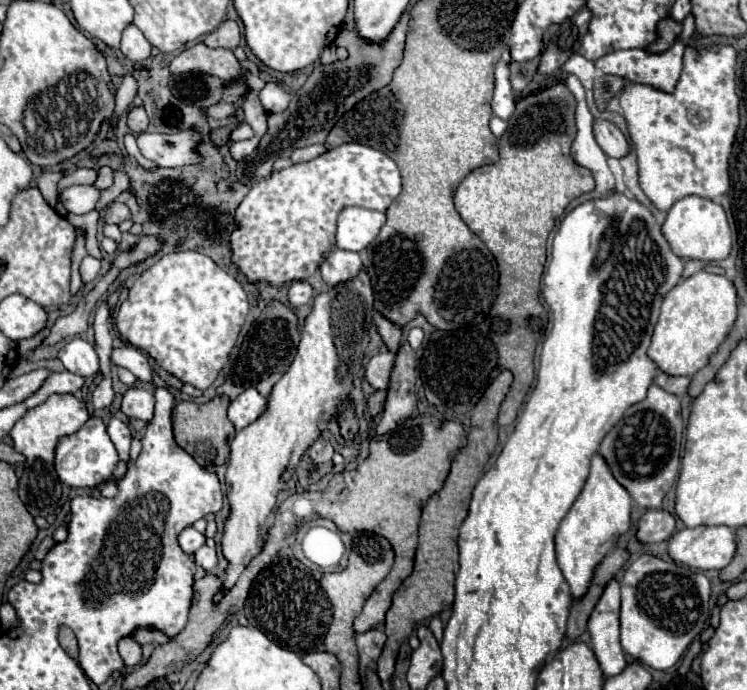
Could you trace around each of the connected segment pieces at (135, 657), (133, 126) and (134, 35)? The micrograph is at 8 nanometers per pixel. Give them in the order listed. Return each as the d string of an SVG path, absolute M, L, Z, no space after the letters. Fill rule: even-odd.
M123 638L119 642L119 654L127 666L139 666L141 662L141 646L133 638Z
M133 108L133 110L129 112L129 116L127 116L127 126L129 126L129 130L131 130L133 134L145 132L145 130L147 130L147 124L149 124L149 120L147 120L147 114L145 114L143 108Z
M129 24L123 30L121 52L131 60L145 60L151 56L151 44L135 24Z

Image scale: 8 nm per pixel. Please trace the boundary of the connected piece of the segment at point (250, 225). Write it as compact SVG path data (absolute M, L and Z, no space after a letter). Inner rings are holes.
M357 142L341 144L309 162L273 172L269 178L257 182L237 208L237 230L231 234L233 262L253 282L265 280L273 286L281 286L293 280L307 280L319 268L323 256L331 250L331 244L335 244L335 220L345 206L363 206L385 212L399 192L401 176L397 164L383 152Z

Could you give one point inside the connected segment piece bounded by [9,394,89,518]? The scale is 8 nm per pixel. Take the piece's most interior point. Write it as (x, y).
(35, 435)

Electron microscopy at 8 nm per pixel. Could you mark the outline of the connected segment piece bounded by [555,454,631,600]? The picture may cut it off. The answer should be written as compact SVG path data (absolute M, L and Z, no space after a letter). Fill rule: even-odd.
M595 454L591 460L591 474L579 498L563 518L555 536L557 562L571 588L573 600L579 600L579 596L585 596L587 588L591 586L591 576L597 564L605 558L609 550L615 548L619 536L629 530L629 524L631 524L631 496L611 476L605 460L599 454Z

